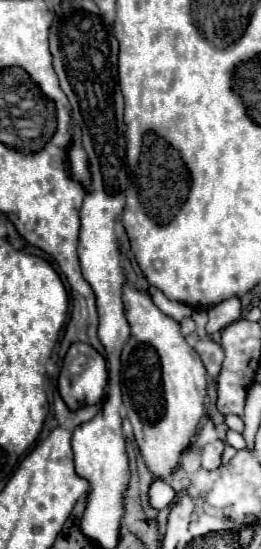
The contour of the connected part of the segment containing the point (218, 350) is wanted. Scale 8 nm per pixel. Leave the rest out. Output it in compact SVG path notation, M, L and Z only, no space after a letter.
M199 339L195 343L195 351L199 353L207 373L209 373L209 379L215 381L219 377L219 371L221 371L221 363L225 359L225 351L221 347L221 343L213 341L213 339Z

